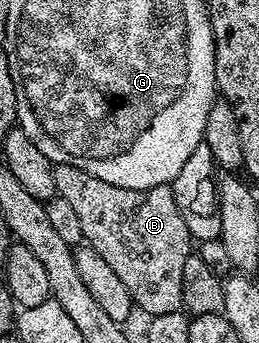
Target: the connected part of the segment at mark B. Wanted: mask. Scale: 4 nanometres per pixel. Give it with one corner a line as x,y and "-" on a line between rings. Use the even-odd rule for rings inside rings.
67,164
54,165
54,177
56,178
57,195
62,196
64,202
72,205
72,210
80,218
80,230
82,231
83,241
89,247
94,248
96,254
100,254
100,258
104,258
104,262
108,262
108,267
120,277
120,282
124,282
124,286
128,286
128,294
133,298
135,305
139,309
143,308
146,311
145,315
147,317
159,316
160,314
172,314
173,312
179,311
183,307
181,282
183,281
184,262
192,253
192,237
188,226
184,226
184,218
180,218
180,210
176,206
173,187
170,184
161,184
148,190
128,190
124,186
112,186
112,182
100,182
100,178
96,178
92,174
80,170
80,166
68,166

